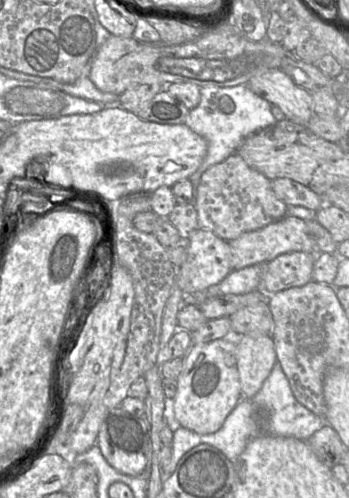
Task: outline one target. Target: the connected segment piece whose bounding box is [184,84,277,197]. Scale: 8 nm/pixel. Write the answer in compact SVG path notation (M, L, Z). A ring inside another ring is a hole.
M241 84L241 85L232 86L232 87L217 87L217 86L199 86L199 87L200 87L200 102L199 102L199 104L195 108L189 110L189 113L188 113L186 119L185 119L185 122L184 122L184 124L186 126L188 126L190 129L192 129L193 132L195 132L196 134L200 135L201 137L203 137L207 141L207 153L206 153L206 155L205 155L205 157L204 157L200 167L190 177L190 180L191 180L191 182L193 184L193 187L194 187L194 197L195 197L195 190L196 190L196 187L199 184L201 176L208 168L210 168L211 166L213 166L215 164L223 162L230 155L235 153L237 151L237 149L239 148L239 146L241 145L241 143L248 136L250 136L250 135L252 135L252 134L254 134L254 133L256 133L256 132L258 132L260 130L263 130L263 129L265 129L265 128L267 128L269 126L272 126L272 125L274 125L277 122L277 120L272 115L271 104L267 100L259 97L253 91L251 91L251 89L247 86L247 84Z

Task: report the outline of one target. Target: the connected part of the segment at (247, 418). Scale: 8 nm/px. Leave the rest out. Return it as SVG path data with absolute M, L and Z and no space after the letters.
M276 361L260 390L251 398L242 398L217 432L201 435L184 427L174 431L172 457L169 464L161 468L162 479L163 481L168 479L174 472L180 459L198 445L209 444L214 446L235 463L245 450L248 442L255 438L279 436L308 441L312 434L319 430L324 423L324 418L314 414L295 399L282 367Z

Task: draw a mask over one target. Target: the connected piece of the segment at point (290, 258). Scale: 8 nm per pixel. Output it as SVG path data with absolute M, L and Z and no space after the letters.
M289 252L262 265L261 288L268 294L299 287L312 280L316 254Z

